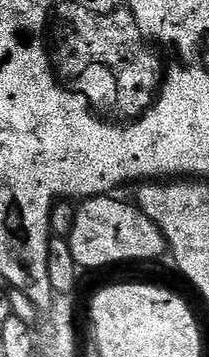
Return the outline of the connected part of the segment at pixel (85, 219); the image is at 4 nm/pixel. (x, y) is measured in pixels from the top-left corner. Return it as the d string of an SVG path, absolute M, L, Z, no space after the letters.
M115 195L88 197L76 208L69 242L80 270L103 269L122 261L151 261L168 252L162 231L134 204L126 205L117 198Z

